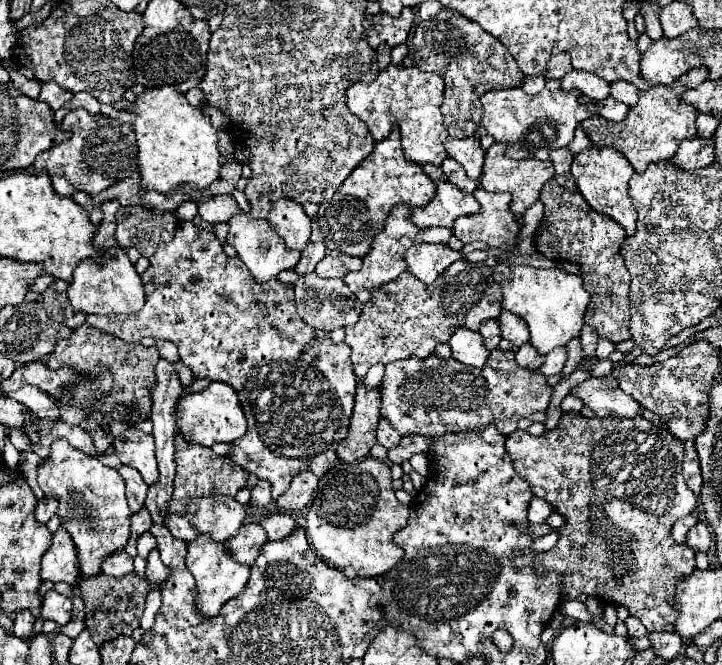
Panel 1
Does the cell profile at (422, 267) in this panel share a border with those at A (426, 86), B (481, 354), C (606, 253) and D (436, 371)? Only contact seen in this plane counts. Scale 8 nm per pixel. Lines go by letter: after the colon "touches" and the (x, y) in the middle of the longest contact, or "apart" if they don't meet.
A: apart
B: apart
C: apart
D: apart

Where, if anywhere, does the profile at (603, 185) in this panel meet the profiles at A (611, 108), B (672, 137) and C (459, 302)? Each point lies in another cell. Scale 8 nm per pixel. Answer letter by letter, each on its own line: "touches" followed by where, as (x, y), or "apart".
A: apart
B: touches (619, 153)
C: apart

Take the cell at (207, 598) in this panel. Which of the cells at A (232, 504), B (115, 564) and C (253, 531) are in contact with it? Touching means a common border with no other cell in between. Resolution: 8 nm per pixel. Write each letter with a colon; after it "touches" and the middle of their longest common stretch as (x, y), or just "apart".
A: touches (211, 538)
B: apart
C: touches (234, 557)

